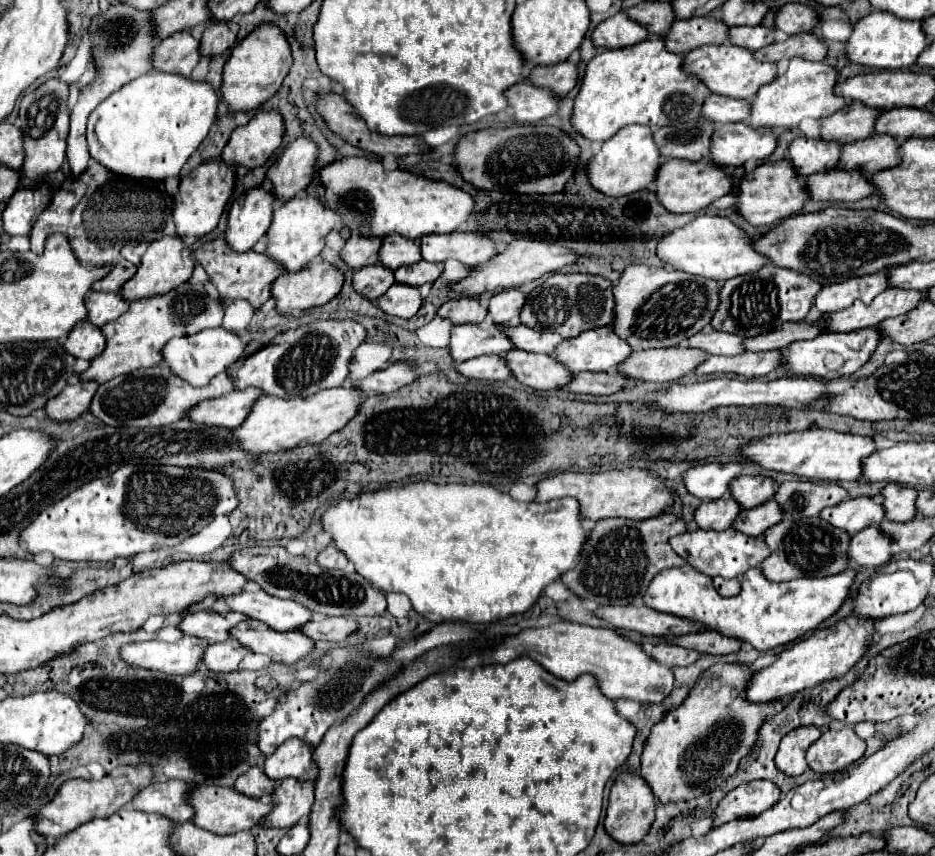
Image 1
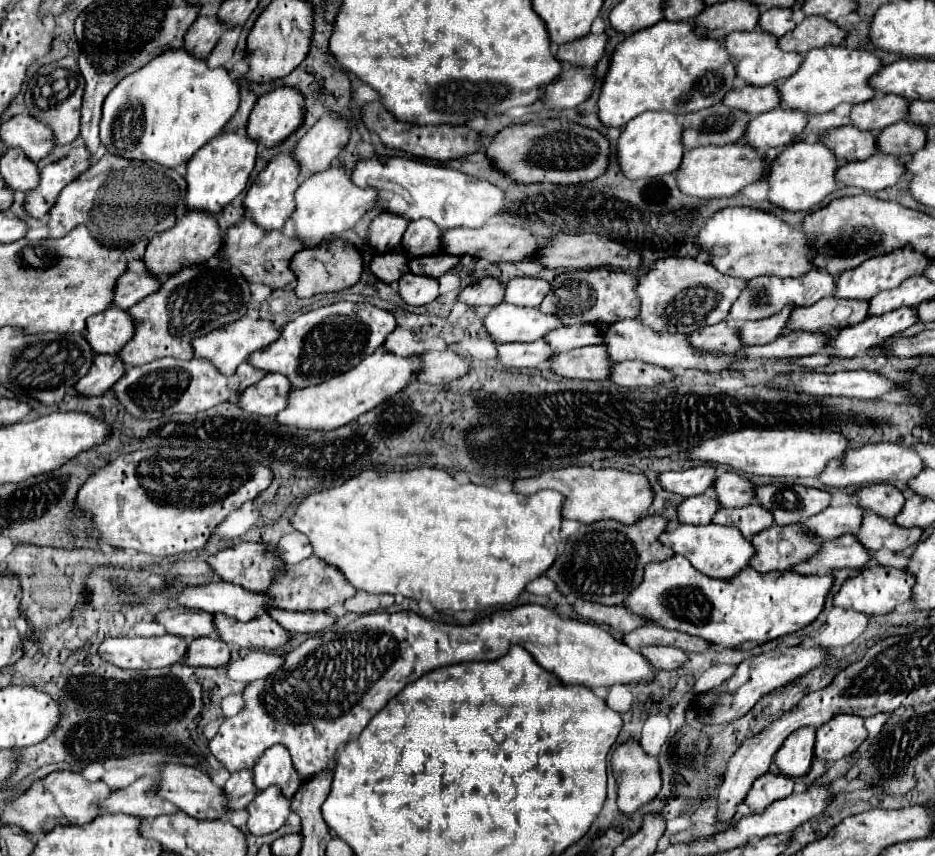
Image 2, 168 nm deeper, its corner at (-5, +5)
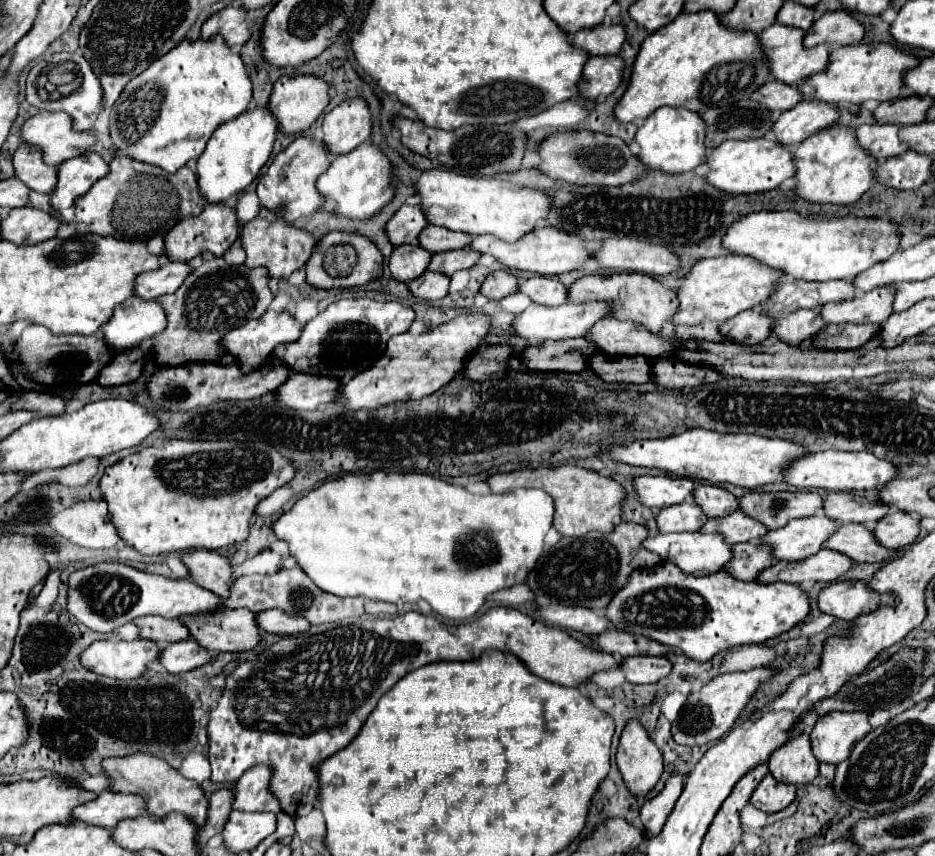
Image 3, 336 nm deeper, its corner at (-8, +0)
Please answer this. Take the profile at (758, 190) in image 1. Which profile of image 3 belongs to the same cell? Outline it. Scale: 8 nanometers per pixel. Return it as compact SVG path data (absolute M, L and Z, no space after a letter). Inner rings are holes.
M831 125L829 129L811 135L795 151L795 163L797 163L797 175L795 177L799 181L797 193L799 193L799 197L803 197L807 201L813 201L813 203L855 203L875 183L875 167L873 165L877 161L871 159L871 155L859 145L857 133L855 133L853 127Z

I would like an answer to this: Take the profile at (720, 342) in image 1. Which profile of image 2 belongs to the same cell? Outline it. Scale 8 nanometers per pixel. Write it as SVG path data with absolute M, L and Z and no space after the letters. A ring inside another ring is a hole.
M786 306L782 314L776 314L772 318L756 320L756 322L742 322L742 326L738 326L738 336L742 338L742 344L758 346L758 344L768 344L774 338L778 338L784 332L784 324L786 324L790 310L792 306Z

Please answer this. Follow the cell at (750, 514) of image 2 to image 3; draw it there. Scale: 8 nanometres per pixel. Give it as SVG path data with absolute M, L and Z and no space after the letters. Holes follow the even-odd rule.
M739 509L727 517L721 519L709 519L701 533L721 533L723 539L731 545L745 543L745 541L757 541L767 533L767 527L763 527L759 521L747 517Z

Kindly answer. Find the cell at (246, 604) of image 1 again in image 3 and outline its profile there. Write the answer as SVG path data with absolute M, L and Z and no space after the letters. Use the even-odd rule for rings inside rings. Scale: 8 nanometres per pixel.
M97 563L79 571L73 571L67 579L67 611L79 619L85 627L101 633L109 633L119 625L125 625L141 615L159 615L165 619L181 615L199 615L217 611L221 597L205 591L203 587L185 579L167 579L163 575L145 573L123 563Z

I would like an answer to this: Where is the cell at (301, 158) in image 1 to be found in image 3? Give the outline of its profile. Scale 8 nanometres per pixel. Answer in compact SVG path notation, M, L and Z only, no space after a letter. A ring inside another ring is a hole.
M345 99L323 119L323 143L335 155L343 155L365 143L371 135L371 111L365 99Z

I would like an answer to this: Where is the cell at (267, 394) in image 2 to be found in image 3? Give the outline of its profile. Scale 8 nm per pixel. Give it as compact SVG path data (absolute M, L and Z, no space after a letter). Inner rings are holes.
M293 371L289 379L275 391L275 397L279 405L285 405L289 409L317 409L321 403L329 403L337 397L339 385L339 379L325 379L325 375L305 375Z

